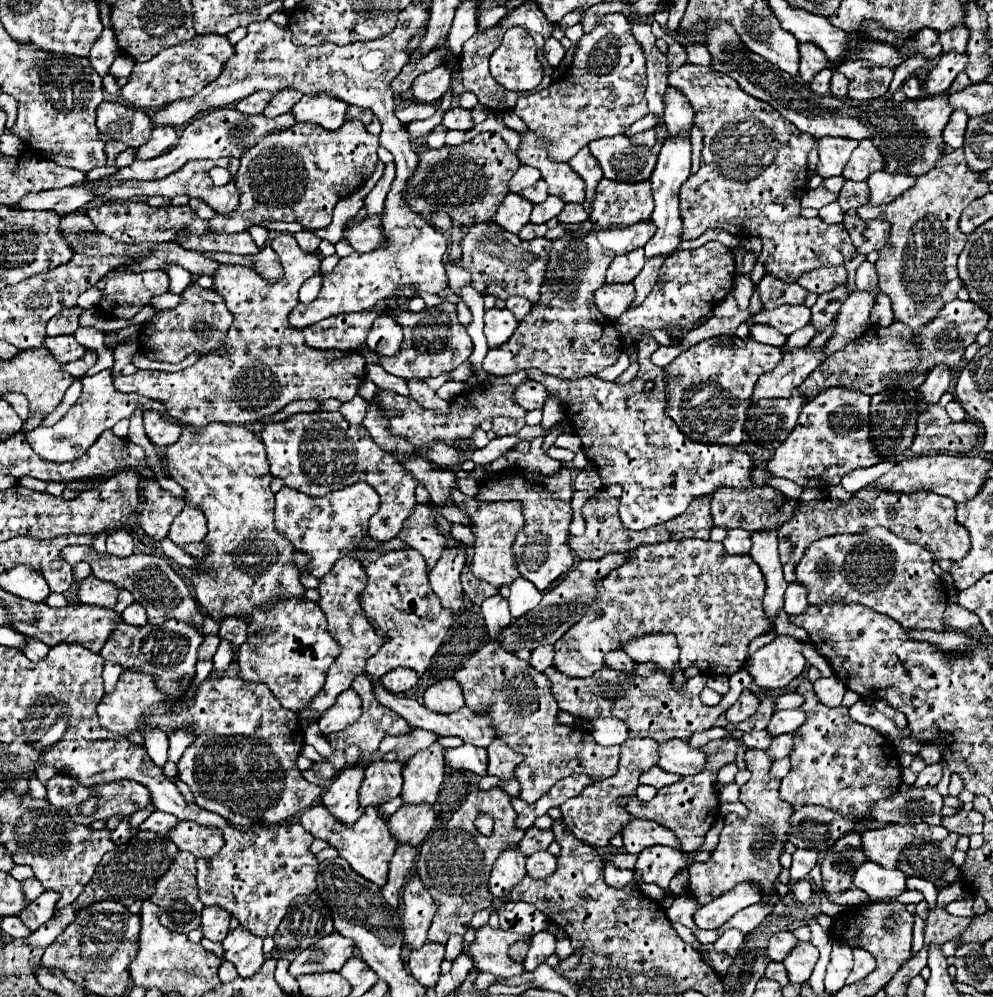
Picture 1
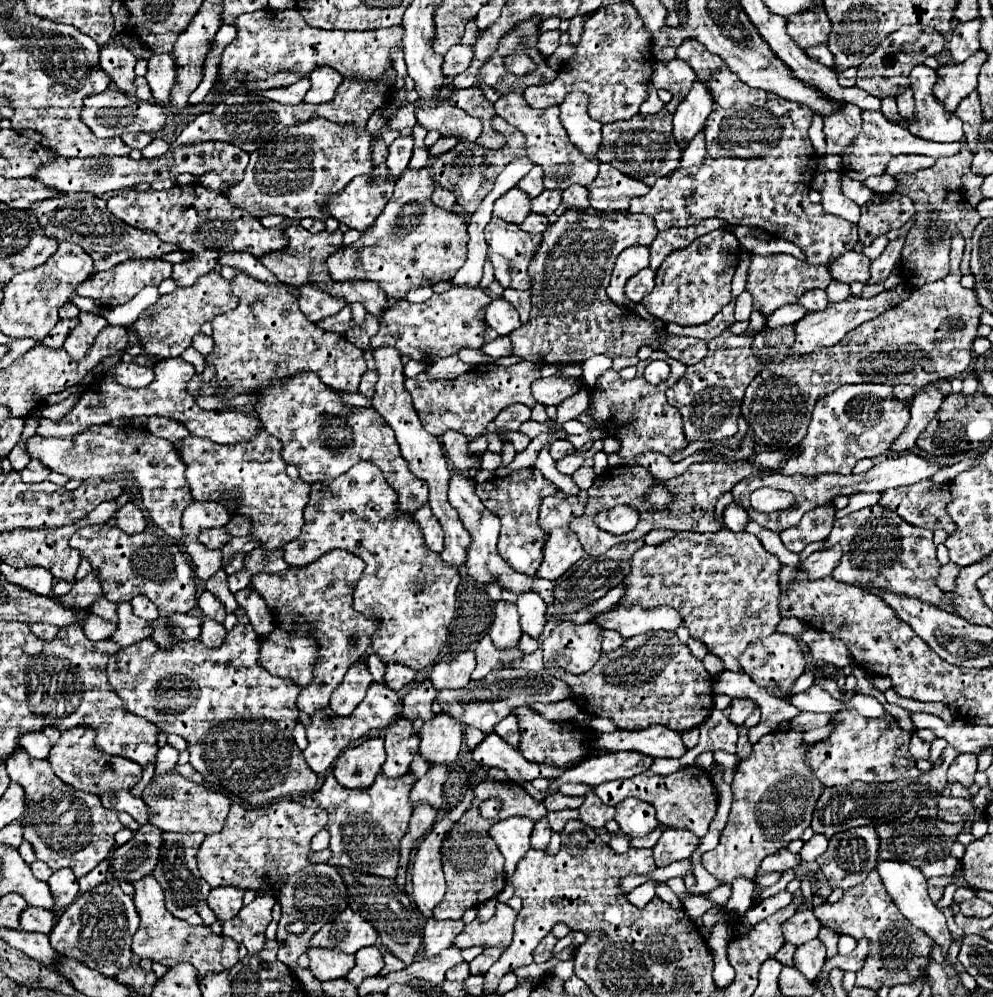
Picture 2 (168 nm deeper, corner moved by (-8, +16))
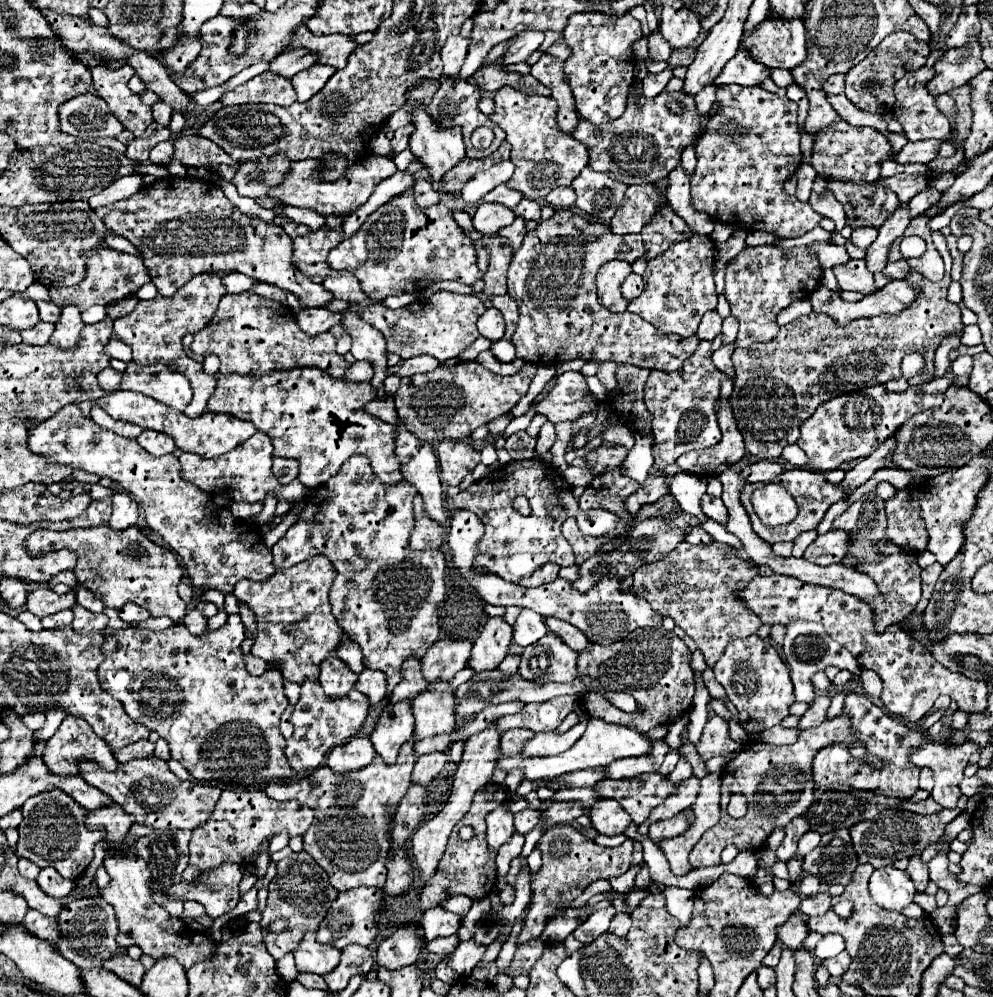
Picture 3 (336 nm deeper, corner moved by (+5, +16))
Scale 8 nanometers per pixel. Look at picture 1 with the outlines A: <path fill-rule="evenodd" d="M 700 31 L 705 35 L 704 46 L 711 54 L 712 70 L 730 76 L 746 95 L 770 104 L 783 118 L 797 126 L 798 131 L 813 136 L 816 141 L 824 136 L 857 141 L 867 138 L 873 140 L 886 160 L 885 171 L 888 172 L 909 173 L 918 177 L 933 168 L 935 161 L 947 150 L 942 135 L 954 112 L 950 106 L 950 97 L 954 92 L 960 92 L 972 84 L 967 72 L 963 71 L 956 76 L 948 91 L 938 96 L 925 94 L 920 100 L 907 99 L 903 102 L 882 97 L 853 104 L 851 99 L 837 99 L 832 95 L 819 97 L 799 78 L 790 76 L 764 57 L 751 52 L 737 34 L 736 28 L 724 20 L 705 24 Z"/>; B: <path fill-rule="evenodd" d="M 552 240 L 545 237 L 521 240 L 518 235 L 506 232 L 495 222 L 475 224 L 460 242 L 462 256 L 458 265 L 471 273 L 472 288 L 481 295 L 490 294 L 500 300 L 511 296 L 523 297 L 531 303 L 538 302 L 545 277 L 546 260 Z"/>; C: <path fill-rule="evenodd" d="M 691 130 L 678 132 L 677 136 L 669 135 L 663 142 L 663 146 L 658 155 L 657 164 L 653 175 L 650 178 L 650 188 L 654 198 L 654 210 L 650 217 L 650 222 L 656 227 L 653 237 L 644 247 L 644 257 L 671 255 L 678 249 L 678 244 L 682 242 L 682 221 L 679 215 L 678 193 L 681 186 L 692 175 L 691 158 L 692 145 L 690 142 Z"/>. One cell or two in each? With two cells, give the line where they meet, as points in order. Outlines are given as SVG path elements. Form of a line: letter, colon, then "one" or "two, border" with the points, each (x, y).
A: one
B: one
C: one

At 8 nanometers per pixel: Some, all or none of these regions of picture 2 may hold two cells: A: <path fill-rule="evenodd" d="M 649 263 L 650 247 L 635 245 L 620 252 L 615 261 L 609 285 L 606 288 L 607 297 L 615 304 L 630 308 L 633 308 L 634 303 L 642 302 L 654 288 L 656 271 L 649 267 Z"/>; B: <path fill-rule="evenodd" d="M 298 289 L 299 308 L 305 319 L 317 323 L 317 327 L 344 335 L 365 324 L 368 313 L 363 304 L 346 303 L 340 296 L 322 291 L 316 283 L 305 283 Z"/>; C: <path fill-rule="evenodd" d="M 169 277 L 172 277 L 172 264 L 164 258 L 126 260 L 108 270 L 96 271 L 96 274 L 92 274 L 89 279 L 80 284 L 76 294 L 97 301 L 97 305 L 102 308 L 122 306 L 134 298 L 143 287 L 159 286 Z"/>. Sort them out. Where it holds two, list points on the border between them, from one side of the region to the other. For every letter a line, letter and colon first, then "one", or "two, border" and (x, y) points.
A: two, border (648, 267), (637, 271), (623, 286), (623, 293), (632, 304)
B: two, border (346, 303), (332, 315), (328, 315), (316, 322)
C: one

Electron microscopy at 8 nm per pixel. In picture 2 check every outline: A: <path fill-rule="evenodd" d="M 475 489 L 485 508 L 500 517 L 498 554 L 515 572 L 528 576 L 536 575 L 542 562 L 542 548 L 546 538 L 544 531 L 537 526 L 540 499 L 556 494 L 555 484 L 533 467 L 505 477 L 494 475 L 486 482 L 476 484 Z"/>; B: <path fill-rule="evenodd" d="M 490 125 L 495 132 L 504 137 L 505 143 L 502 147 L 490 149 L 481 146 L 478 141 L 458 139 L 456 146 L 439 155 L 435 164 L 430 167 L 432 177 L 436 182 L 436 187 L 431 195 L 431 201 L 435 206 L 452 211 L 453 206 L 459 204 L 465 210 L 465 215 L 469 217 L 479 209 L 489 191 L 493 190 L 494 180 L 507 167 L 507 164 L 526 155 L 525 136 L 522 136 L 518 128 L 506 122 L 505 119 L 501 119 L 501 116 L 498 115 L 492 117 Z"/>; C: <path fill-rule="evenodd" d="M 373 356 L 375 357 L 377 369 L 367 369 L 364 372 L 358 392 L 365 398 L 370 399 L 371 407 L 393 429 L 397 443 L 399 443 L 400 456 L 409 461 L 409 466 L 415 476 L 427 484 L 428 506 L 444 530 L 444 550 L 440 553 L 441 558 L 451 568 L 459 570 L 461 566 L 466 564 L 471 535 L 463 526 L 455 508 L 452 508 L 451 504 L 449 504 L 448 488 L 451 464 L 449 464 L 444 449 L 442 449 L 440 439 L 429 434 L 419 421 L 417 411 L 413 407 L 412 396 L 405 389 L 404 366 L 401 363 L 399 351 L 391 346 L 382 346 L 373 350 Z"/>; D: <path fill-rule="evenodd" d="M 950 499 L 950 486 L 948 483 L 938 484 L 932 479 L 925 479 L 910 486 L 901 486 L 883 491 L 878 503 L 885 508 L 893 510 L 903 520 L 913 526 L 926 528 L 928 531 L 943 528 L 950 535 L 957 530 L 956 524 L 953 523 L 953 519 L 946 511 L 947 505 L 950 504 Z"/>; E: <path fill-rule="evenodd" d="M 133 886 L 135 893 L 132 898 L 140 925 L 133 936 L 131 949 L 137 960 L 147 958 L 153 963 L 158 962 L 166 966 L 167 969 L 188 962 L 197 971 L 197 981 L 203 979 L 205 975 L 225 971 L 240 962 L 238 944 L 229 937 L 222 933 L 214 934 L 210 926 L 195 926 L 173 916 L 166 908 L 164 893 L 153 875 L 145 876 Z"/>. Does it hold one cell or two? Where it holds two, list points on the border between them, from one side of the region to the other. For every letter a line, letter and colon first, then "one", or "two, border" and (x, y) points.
A: one
B: two, border (436, 185), (438, 184), (447, 189), (455, 197), (456, 203)
C: two, border (376, 370), (377, 378), (374, 384), (372, 399)
D: one
E: one

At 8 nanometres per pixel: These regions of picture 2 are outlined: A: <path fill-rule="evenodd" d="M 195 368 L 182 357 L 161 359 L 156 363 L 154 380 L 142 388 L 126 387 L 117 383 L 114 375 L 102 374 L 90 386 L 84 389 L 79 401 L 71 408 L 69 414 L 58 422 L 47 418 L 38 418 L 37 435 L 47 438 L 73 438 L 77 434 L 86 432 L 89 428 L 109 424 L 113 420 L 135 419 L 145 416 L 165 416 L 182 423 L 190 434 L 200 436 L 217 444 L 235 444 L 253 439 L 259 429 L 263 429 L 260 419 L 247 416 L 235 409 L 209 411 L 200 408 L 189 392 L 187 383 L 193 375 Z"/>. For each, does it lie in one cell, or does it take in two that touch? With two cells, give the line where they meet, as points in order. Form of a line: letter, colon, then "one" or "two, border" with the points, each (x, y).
A: one

